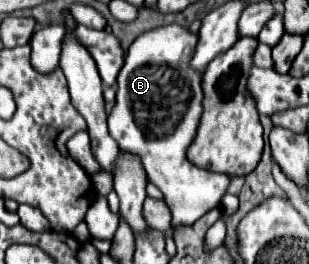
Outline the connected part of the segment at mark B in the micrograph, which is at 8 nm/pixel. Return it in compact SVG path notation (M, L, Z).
M175 23L141 33L125 55L125 65L117 77L117 103L109 115L111 137L119 143L121 151L129 151L131 155L137 155L141 159L141 165L149 181L163 193L165 203L171 207L173 227L191 225L213 207L219 207L231 183L229 175L195 167L195 163L187 159L187 147L195 139L195 131L199 127L199 115L203 113L203 87L201 87L203 73L191 71L189 65L197 41L199 41L197 33L191 33L189 29Z

